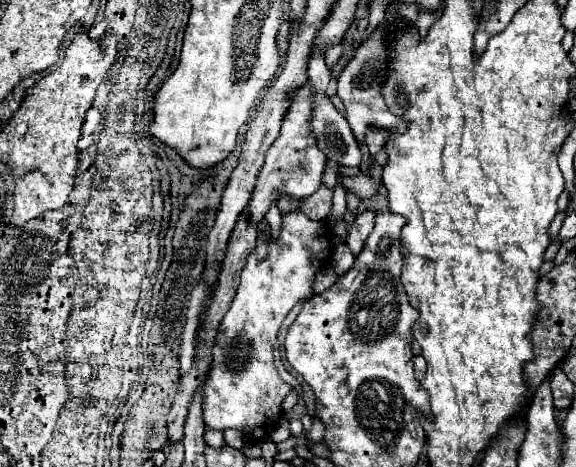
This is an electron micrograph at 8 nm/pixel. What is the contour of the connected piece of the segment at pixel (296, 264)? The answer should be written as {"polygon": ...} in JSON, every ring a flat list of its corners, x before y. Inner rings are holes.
{"polygon":[[290,210,282,214,282,228,278,238,272,236,260,236,258,246,248,256,248,262,242,270,240,276,240,286,238,292,220,322,218,338,216,338,216,350,212,350,212,368,206,380,204,388,204,422,208,430,226,430,226,428,236,428,236,430,246,430,248,438,266,438,276,420,282,416,282,402,284,398,294,390,290,384,286,384,274,364,274,344,276,344,276,334,280,330,282,320,286,314,298,304,306,302,308,298,314,296,314,278,324,266,324,260,330,260,332,250,334,250,334,234,330,230,330,222,324,220,310,220,302,210]]}

